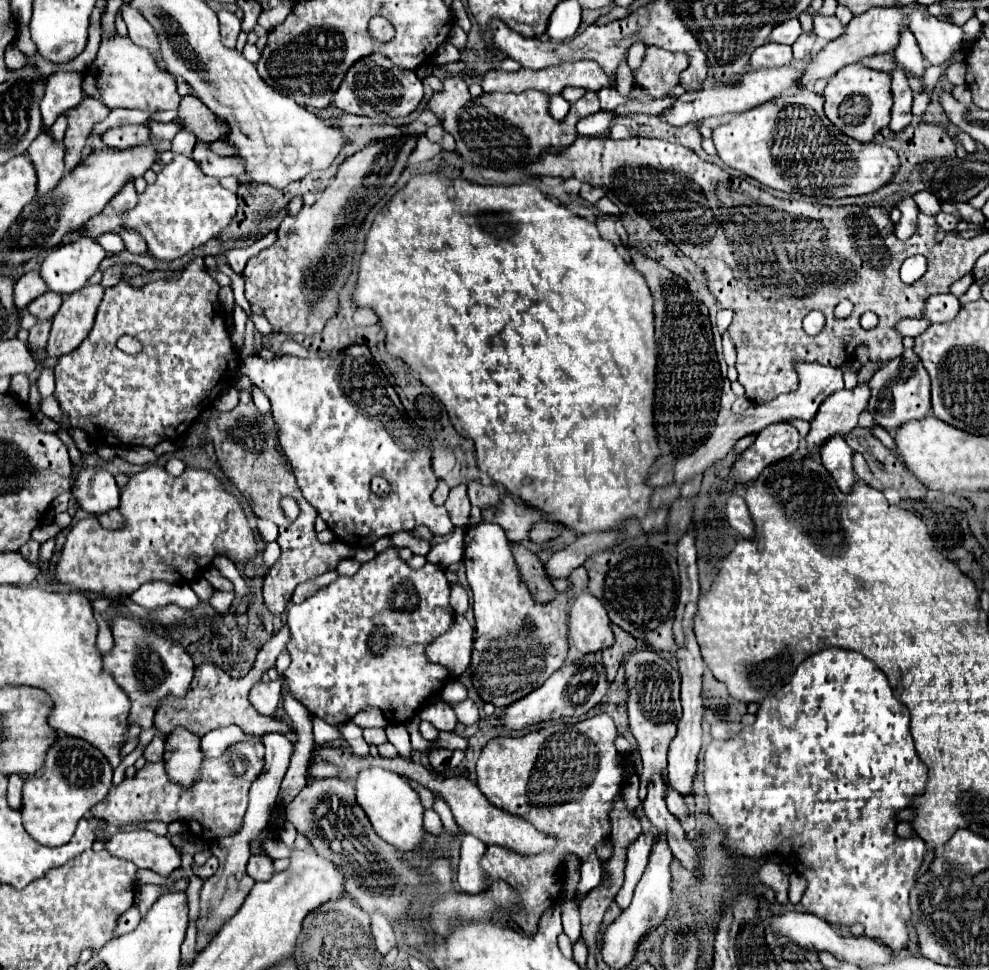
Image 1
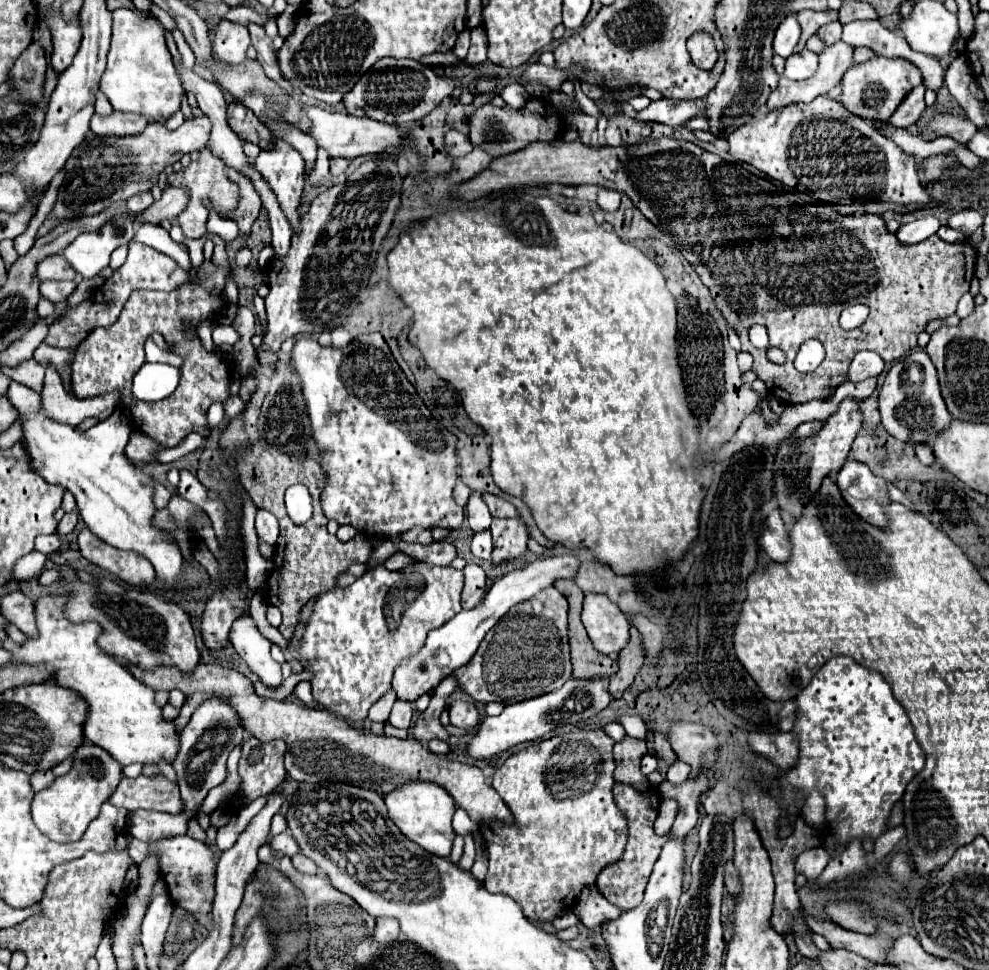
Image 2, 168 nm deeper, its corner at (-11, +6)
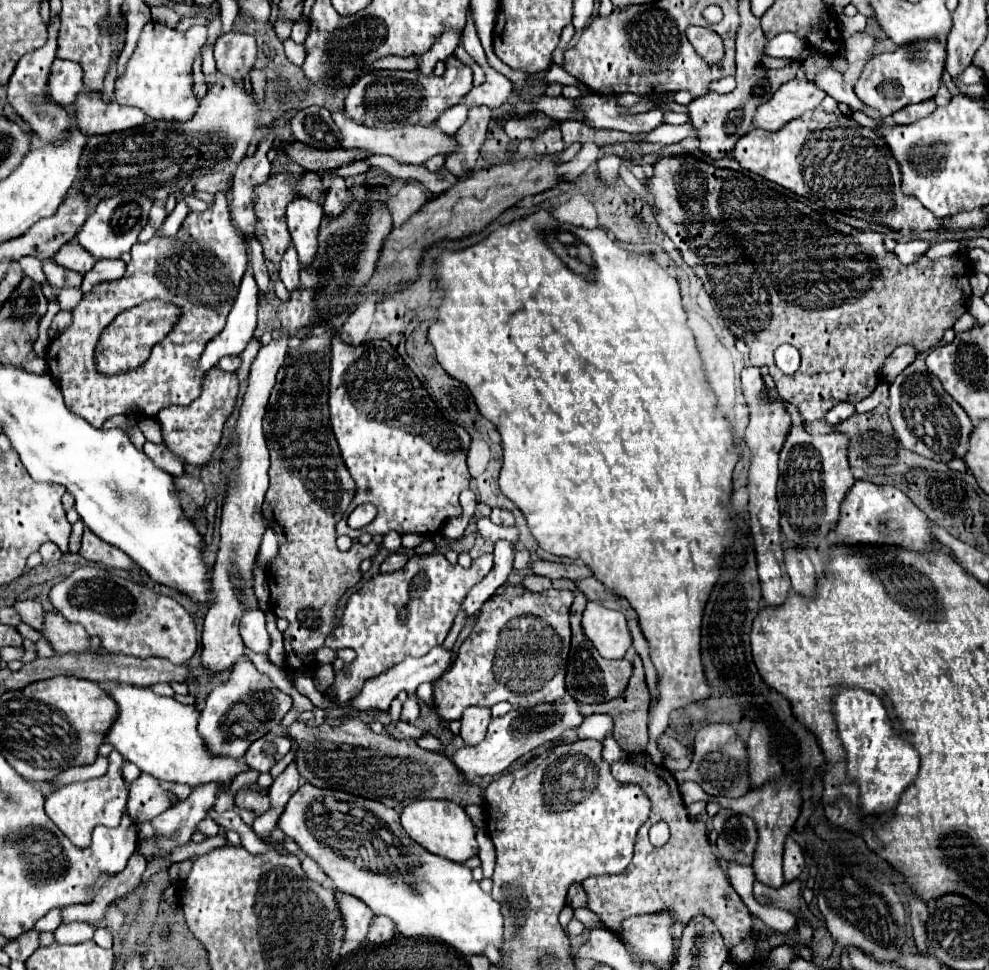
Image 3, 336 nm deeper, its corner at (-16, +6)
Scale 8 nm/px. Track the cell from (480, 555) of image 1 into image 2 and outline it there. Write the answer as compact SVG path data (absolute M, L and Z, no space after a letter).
M549 588L547 592L513 606L487 632L471 662L455 670L453 676L465 694L483 704L515 704L561 688L571 678L565 596L555 588Z

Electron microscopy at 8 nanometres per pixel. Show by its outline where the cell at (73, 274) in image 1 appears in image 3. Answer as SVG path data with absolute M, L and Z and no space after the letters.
M124 192L124 194L116 194L112 198L106 198L98 204L96 212L84 222L84 226L80 228L80 232L76 234L80 246L92 254L92 258L96 260L104 260L104 258L120 258L124 252L130 252L132 244L136 244L140 230L146 224L148 218L148 210L152 206L152 200L146 198L144 194L136 194L136 192Z

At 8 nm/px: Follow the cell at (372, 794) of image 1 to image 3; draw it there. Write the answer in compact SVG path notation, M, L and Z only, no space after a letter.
M416 800L402 810L400 820L402 820L402 828L406 830L406 834L432 854L444 856L452 862L466 862L470 856L478 854L478 844L474 840L476 828L472 820L468 818L466 810L460 808L456 802Z

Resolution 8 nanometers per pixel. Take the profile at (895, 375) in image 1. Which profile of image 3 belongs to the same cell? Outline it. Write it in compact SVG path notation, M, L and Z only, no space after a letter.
M918 356L916 362L902 370L890 384L888 418L902 446L924 458L948 462L952 458L962 458L968 450L968 434L972 432L972 422L968 414L964 414L964 410L952 402L952 396L946 394L940 380L926 368L924 356Z

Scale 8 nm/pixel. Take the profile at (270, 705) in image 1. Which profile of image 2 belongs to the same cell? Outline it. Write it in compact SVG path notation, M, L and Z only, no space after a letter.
M251 616L237 618L233 622L229 638L237 654L249 664L249 668L261 678L263 684L271 688L281 684L281 664L271 658L271 642L259 632Z

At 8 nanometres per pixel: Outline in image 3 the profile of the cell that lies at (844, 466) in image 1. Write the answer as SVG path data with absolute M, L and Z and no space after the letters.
M856 480L848 490L840 520L836 526L836 540L848 546L854 544L884 544L884 546L908 546L912 550L924 550L934 536L928 530L928 518L916 508L916 504L896 486L878 486L868 480Z

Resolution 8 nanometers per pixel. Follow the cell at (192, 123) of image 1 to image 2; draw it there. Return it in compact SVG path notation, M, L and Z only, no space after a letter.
M235 102L235 104L229 104L227 108L227 122L231 126L231 130L241 138L241 140L247 140L247 142L253 142L257 144L261 150L271 150L271 144L273 144L273 136L271 132L257 120L257 116L245 108L243 104Z

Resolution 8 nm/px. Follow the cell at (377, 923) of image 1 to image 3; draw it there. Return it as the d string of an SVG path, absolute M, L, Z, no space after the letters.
M376 916L372 920L370 932L368 932L370 942L382 944L382 942L390 942L394 936L396 936L396 924L388 916Z

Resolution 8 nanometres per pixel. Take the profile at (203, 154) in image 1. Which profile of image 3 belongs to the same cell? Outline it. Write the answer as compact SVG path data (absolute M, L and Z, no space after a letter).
M290 242L288 250L284 252L284 258L280 260L280 280L284 282L284 286L286 286L288 290L294 290L294 288L298 286L298 272L300 272L300 264L298 264L298 254L296 254L296 248L292 246L292 242Z

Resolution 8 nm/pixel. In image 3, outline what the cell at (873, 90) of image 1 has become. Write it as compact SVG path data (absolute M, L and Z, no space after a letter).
M934 40L914 42L914 44L900 46L894 52L876 54L866 62L854 86L854 92L866 106L878 110L882 118L888 118L896 110L914 102L924 102L936 94L944 72L944 58L946 58L944 44Z

